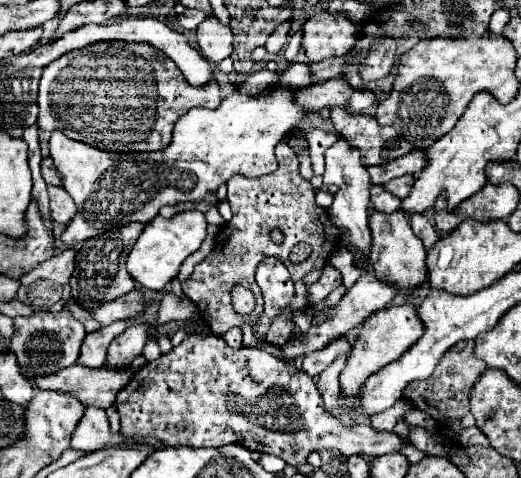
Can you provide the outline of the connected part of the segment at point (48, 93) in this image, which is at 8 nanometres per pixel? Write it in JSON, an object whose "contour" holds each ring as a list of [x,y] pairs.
{"contour":[[[105,41],[97,45],[87,45],[85,49],[69,51],[65,57],[51,61],[39,81],[39,145],[41,155],[49,157],[49,137],[51,131],[59,129],[69,139],[89,143],[93,147],[117,153],[135,151],[159,151],[171,143],[171,129],[175,121],[185,115],[191,107],[219,107],[219,85],[213,81],[205,87],[193,87],[185,81],[177,65],[161,55],[147,43],[125,43],[125,41]]]}

